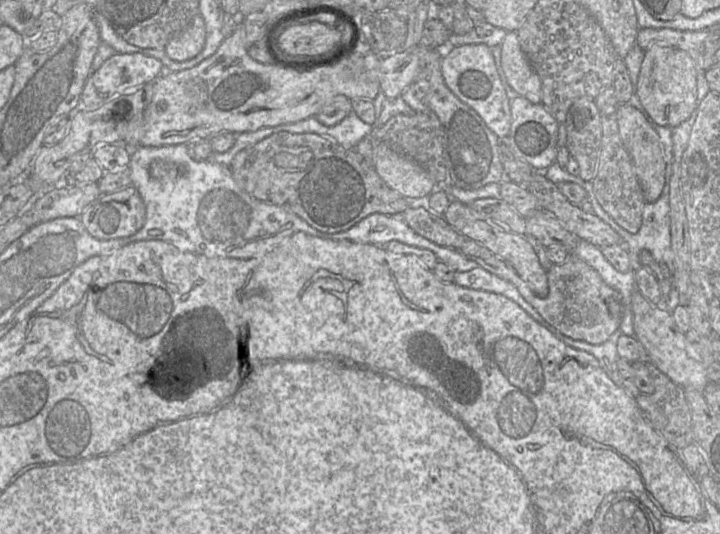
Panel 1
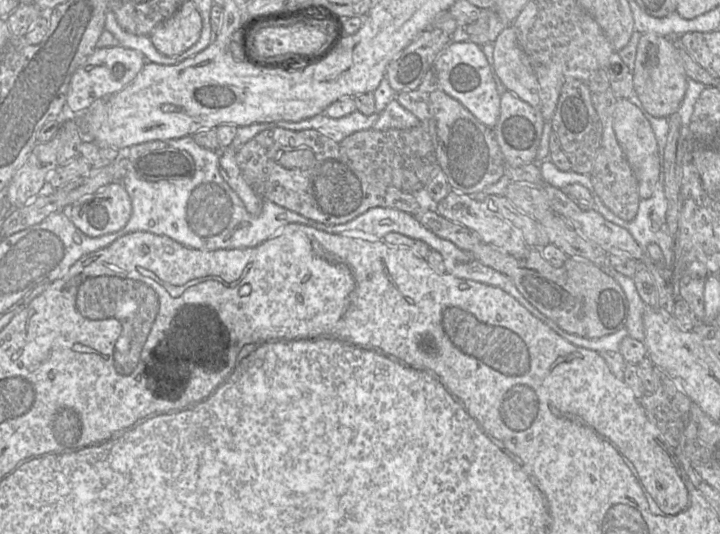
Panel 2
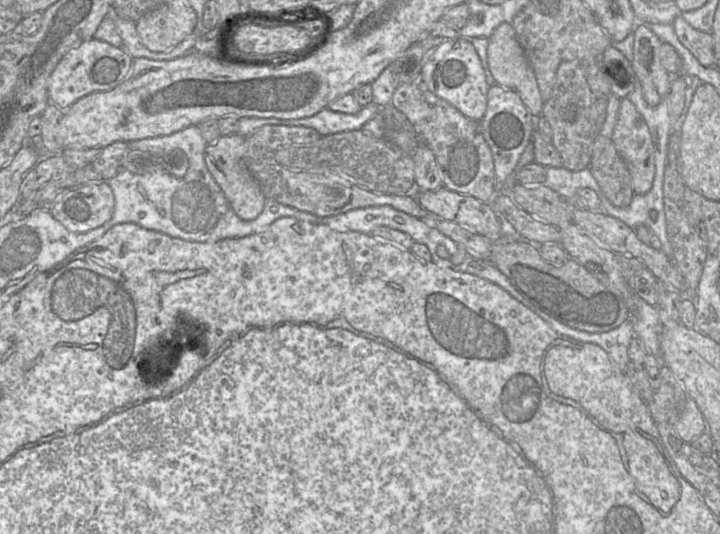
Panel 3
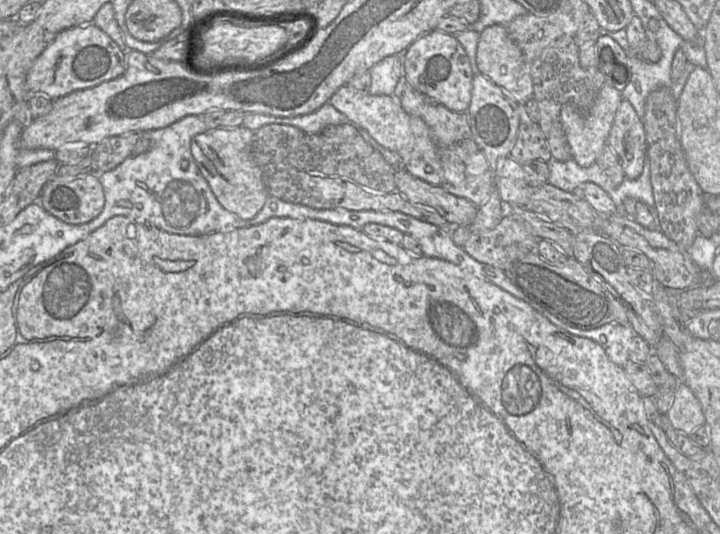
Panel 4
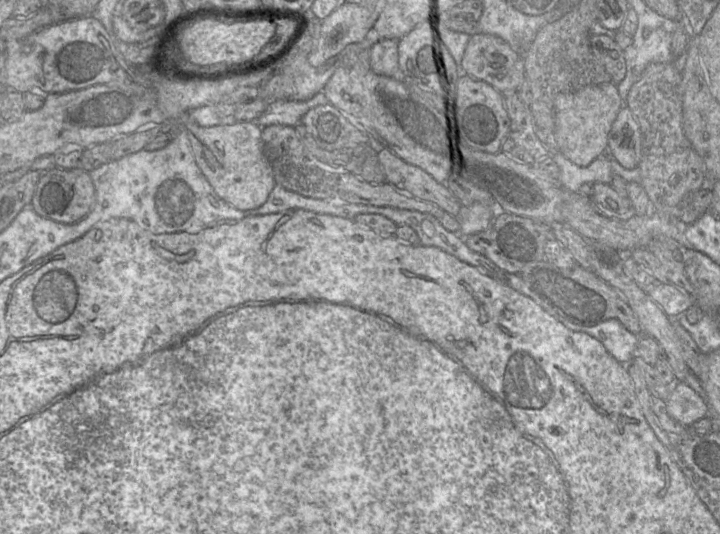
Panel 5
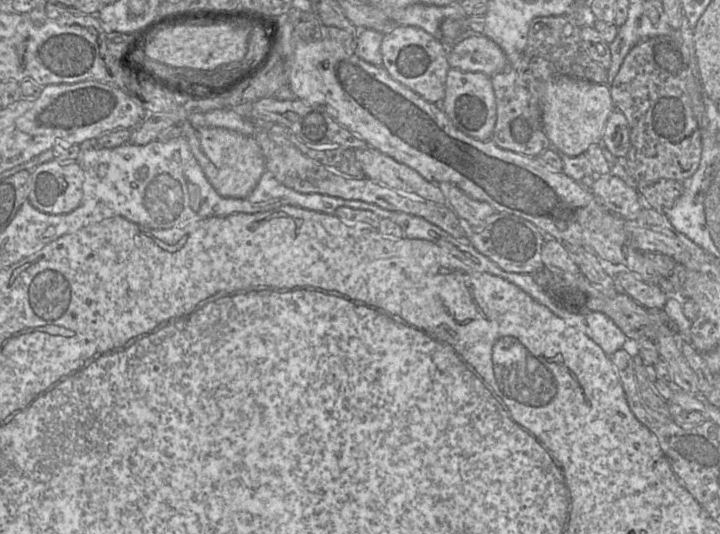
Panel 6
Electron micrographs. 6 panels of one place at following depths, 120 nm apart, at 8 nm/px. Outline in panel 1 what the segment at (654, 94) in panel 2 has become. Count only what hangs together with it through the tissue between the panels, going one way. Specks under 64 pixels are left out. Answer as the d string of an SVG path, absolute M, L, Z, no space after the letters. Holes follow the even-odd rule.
M652 45L644 52L635 92L656 124L674 128L687 120L695 109L696 81L697 69L687 52L669 46Z

